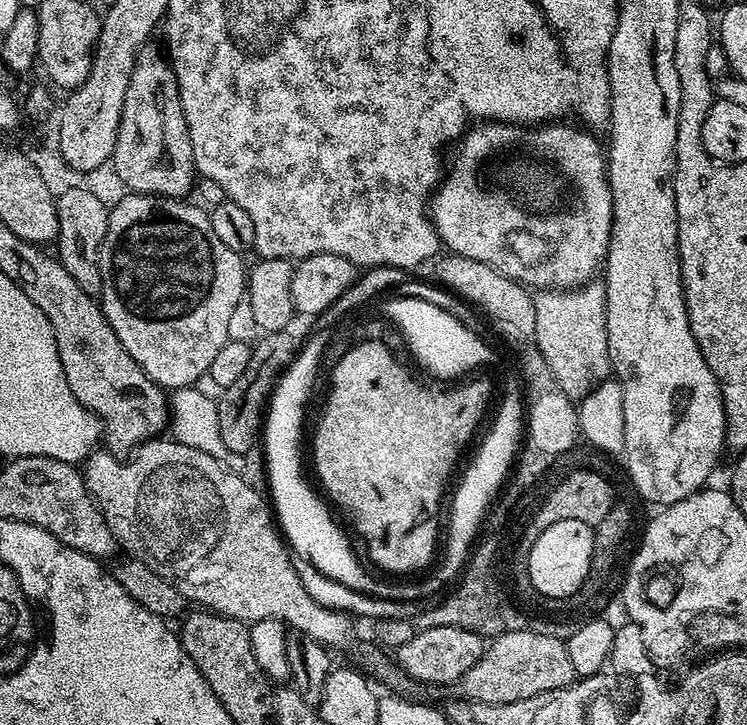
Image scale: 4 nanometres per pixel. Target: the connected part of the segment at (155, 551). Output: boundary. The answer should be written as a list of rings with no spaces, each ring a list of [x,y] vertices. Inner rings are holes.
[[[153,438],[145,440],[139,448],[135,449],[127,458],[121,458],[117,453],[107,450],[97,450],[88,457],[82,468],[82,475],[88,493],[96,499],[96,504],[100,508],[100,512],[106,518],[106,526],[114,534],[117,545],[121,549],[124,548],[129,557],[146,562],[146,566],[150,566],[150,570],[154,570],[158,574],[162,574],[162,578],[166,578],[170,582],[174,582],[182,590],[182,594],[189,601],[197,600],[197,605],[203,606],[205,609],[213,612],[219,612],[221,616],[232,616],[235,620],[251,622],[253,620],[265,620],[266,618],[274,618],[275,620],[283,620],[289,629],[302,634],[310,634],[310,638],[314,638],[317,642],[324,645],[329,650],[337,650],[336,648],[344,648],[352,640],[352,623],[353,617],[347,612],[336,612],[334,609],[327,609],[326,606],[320,606],[318,602],[303,589],[302,582],[299,581],[298,574],[295,573],[292,565],[292,556],[286,547],[285,541],[282,539],[281,533],[278,531],[277,521],[274,519],[273,509],[270,507],[269,501],[260,497],[260,492],[256,488],[251,488],[242,477],[236,472],[228,469],[229,465],[223,460],[215,460],[210,454],[202,454],[202,450],[194,450],[194,446],[186,446],[180,444],[177,440],[171,438]]]

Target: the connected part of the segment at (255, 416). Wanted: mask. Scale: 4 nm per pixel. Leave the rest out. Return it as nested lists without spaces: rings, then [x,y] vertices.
[[[293,314],[290,322],[282,326],[282,330],[261,335],[255,341],[246,371],[236,379],[234,386],[225,388],[219,393],[220,396],[216,400],[218,430],[222,430],[222,442],[226,442],[226,450],[233,457],[244,456],[255,444],[257,447],[261,443],[272,389],[312,335],[314,331],[312,324],[313,317]]]

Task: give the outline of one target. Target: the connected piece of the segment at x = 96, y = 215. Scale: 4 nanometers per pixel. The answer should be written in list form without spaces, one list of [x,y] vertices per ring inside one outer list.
[[[68,188],[64,193],[56,196],[58,210],[58,259],[60,265],[94,298],[99,297],[102,290],[102,270],[100,269],[100,247],[106,238],[109,205],[103,204],[88,188]]]

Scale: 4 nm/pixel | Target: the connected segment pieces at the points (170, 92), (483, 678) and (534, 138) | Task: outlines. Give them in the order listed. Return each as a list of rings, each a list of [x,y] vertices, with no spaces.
[[[143,44],[136,56],[130,86],[126,86],[126,98],[122,102],[110,168],[116,171],[128,192],[184,198],[189,195],[192,183],[198,180],[194,150],[190,146],[176,75],[167,55],[154,45]]]
[[[532,631],[508,632],[495,637],[485,647],[482,658],[462,674],[454,688],[459,699],[487,704],[518,702],[522,698],[534,698],[546,690],[566,687],[577,679],[574,665],[570,663],[568,645],[563,639]]]
[[[480,122],[475,126],[477,128],[469,127],[465,131],[455,149],[457,150],[456,161],[453,162],[452,169],[450,169],[450,164],[446,175],[430,197],[432,207],[430,219],[432,225],[436,227],[437,234],[440,235],[441,245],[449,253],[462,258],[474,258],[474,262],[486,262],[486,266],[494,266],[494,270],[506,274],[506,278],[517,280],[532,290],[575,290],[587,285],[591,281],[588,279],[595,272],[597,275],[604,261],[607,260],[608,243],[612,237],[612,195],[608,185],[608,169],[602,144],[600,148],[599,142],[592,137],[595,135],[591,131],[580,126],[573,126],[568,122],[545,122],[539,126],[525,128],[499,122]]]

